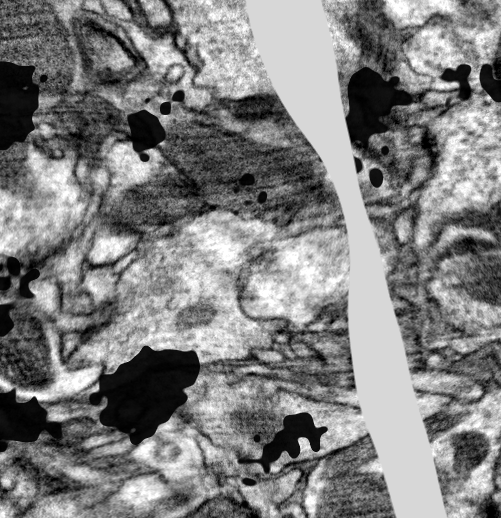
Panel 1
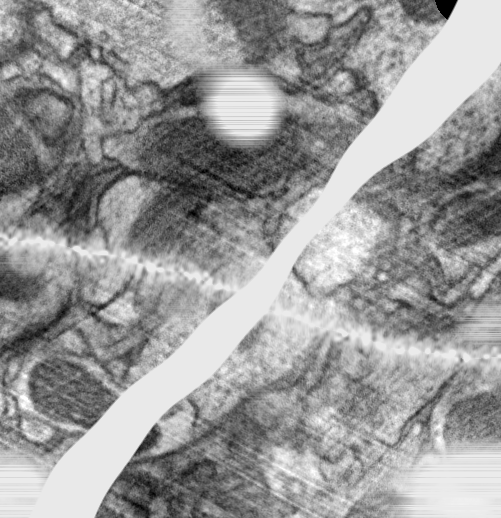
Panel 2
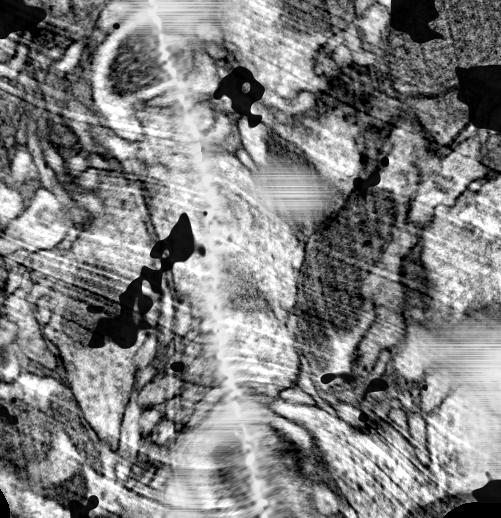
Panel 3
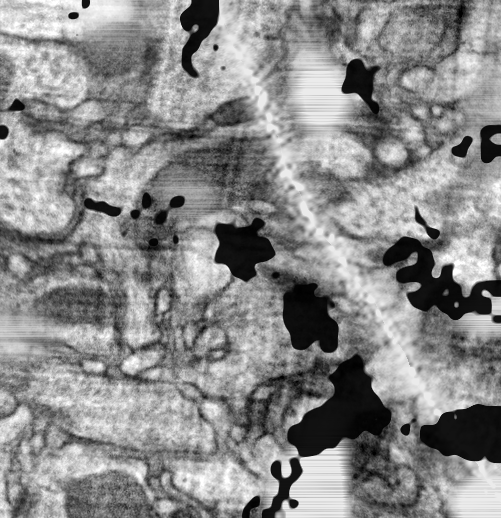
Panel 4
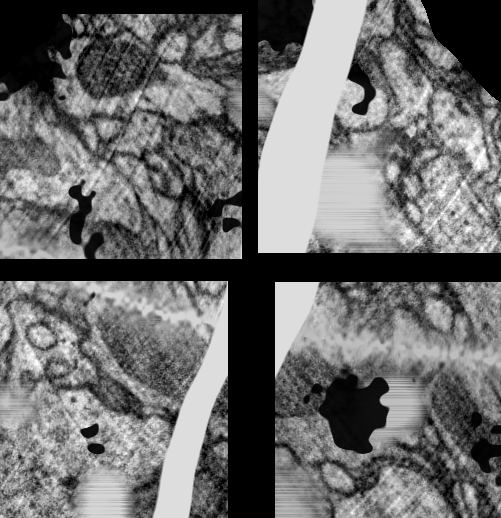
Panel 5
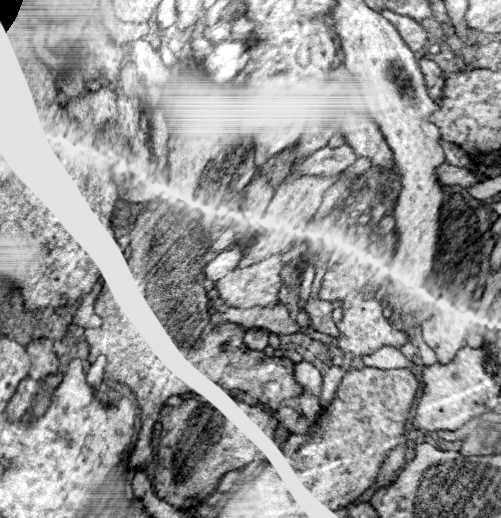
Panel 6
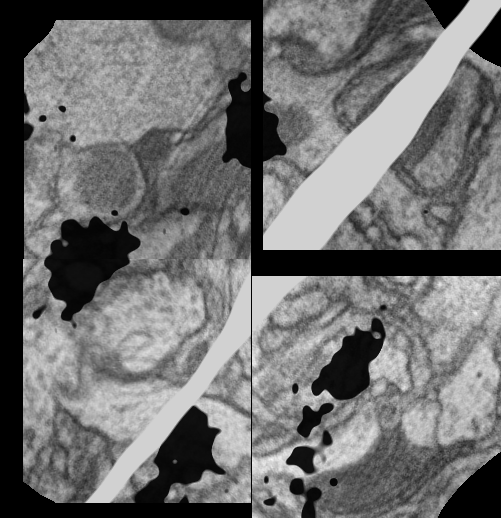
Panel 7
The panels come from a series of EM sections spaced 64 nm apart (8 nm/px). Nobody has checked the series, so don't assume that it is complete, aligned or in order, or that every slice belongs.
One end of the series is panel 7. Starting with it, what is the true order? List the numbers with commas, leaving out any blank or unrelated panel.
7, 6, 4, 5, 2, 1, 3

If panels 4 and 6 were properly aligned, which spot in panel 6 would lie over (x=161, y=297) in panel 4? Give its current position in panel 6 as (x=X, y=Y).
(x=252, y=340)

